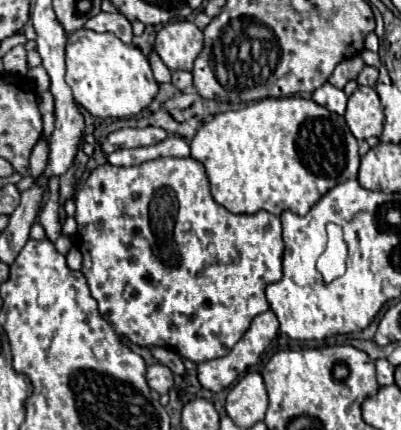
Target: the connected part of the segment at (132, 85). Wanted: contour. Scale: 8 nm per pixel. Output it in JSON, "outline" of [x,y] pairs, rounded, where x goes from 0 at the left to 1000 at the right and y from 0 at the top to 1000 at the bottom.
{"outline":[[[195,67],[170,81],[165,105],[165,193],[180,207],[185,235],[204,244],[214,258],[224,258],[234,272],[264,277],[264,272],[329,272],[344,267],[394,216],[394,193],[379,179],[379,160],[369,137],[354,128],[354,119],[334,105],[304,100],[279,77],[234,77],[224,67]]]}

